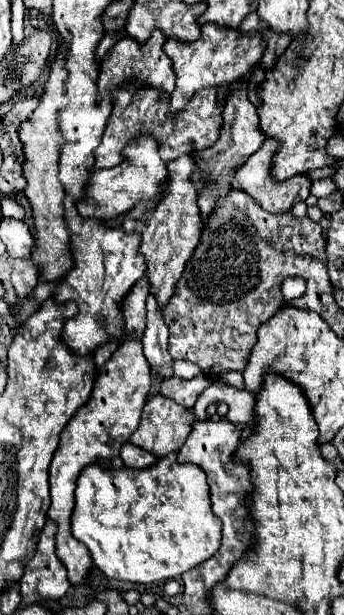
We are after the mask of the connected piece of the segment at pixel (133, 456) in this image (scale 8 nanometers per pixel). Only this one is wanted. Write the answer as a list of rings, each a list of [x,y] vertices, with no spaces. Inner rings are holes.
[[[130,441],[124,443],[124,447],[122,447],[122,451],[120,451],[120,459],[124,461],[126,467],[134,467],[134,469],[150,467],[152,463],[158,461],[156,455],[152,455],[152,453],[140,449],[140,447],[136,447],[136,445],[130,443]]]

